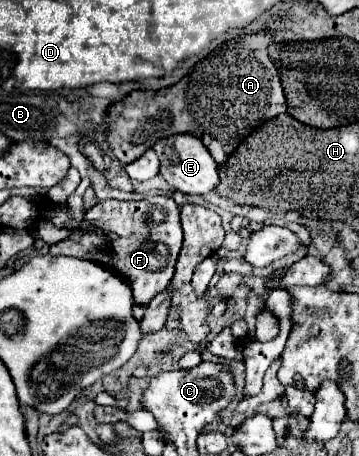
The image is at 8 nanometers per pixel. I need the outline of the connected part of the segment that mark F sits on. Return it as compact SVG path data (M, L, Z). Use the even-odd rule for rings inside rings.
M149 196L145 200L103 200L95 204L79 222L77 230L67 240L51 246L53 256L75 256L107 266L123 276L131 290L133 300L139 306L147 306L159 292L163 292L171 274L175 274L175 262L181 250L183 232L179 226L179 206L167 196Z

